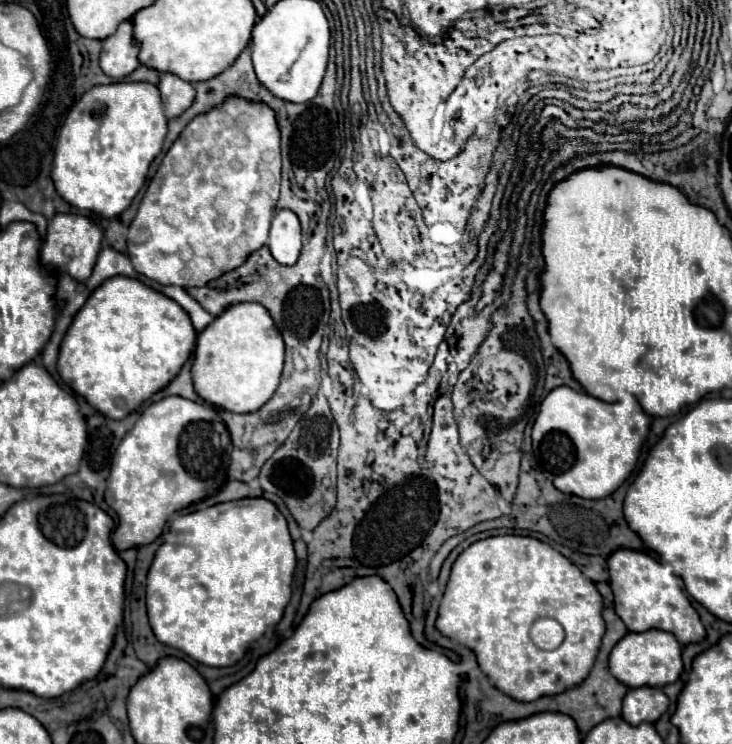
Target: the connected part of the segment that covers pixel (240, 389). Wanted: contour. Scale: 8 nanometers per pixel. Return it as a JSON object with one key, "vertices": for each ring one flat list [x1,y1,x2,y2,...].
{"vertices":[[236,303,198,335,192,365,196,393,210,405,232,411,258,411,274,395,284,365,284,341,260,303]]}

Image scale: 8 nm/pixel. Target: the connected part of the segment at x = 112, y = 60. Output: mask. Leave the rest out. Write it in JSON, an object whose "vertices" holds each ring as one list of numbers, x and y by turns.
{"vertices":[[124,21,114,35,102,41,100,67,108,77,122,79,130,75,138,65,138,45,132,39,132,23]]}

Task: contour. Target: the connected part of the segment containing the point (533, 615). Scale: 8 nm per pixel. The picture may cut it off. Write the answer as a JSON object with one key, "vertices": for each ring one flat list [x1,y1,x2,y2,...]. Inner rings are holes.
{"vertices":[[520,535,488,537,472,543,454,561,444,597,440,601,436,629,444,637,472,649,480,669,488,675,498,691,504,691,504,695,516,701,530,703,544,695,564,693,588,677,604,637,602,595,574,563,570,563,548,543],[540,617,556,619,564,627,566,639,558,649,544,651,532,643,530,627]]}

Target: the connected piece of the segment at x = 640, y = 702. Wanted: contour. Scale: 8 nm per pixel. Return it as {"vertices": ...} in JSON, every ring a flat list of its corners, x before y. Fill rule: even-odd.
{"vertices":[[656,687,630,689,624,697,622,717,632,725,638,725,642,721,656,723,660,715,668,709,668,705,670,701,662,693,662,689,656,689]]}

